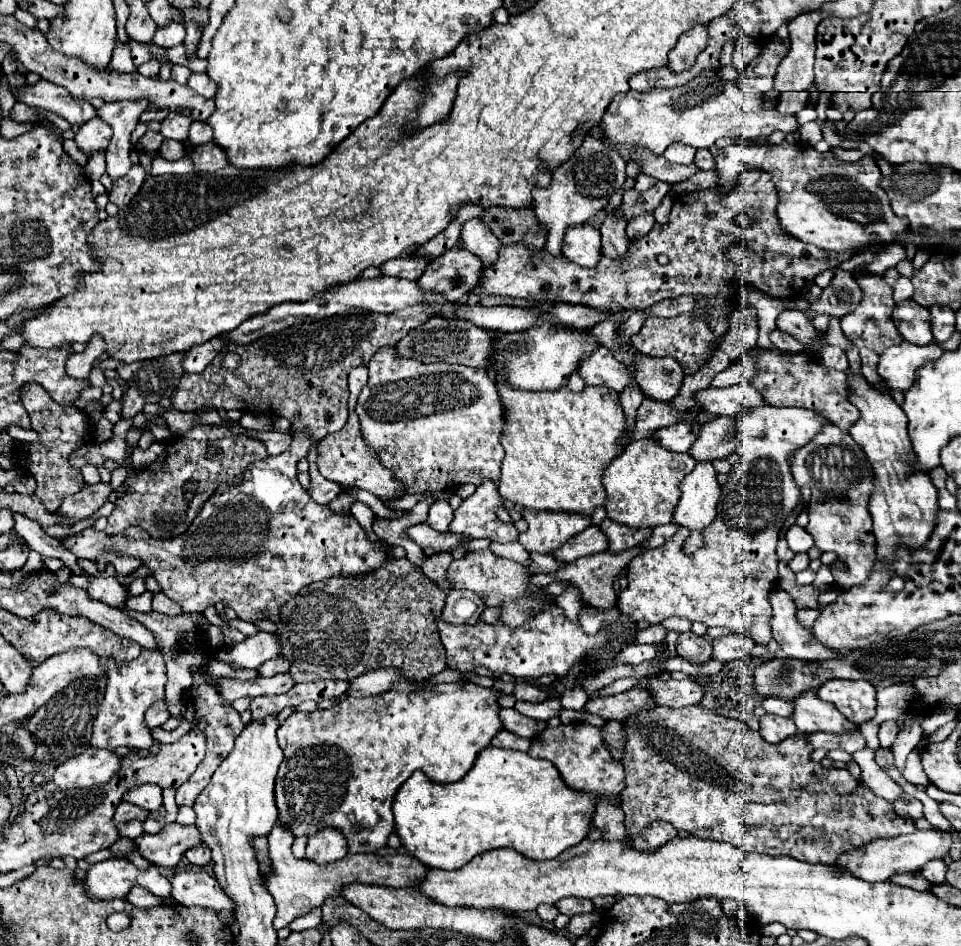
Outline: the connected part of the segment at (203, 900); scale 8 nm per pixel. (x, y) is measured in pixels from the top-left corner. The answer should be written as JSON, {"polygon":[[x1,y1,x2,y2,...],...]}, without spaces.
{"polygon":[[179,870,173,880,173,900,183,906,201,906,201,908,215,908,227,910,235,914,235,902,219,888,219,882,203,870]]}

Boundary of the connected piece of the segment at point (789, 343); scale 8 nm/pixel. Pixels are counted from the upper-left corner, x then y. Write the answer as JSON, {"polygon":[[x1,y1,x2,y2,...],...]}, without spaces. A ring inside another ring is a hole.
{"polygon":[[771,334,771,342,781,352,803,352,803,346,789,334]]}

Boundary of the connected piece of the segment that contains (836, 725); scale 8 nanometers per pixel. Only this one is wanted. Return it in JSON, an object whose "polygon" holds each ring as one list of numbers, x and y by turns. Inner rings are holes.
{"polygon":[[805,692,795,698,795,712,793,722,799,728,799,732,831,732,831,734,843,734,843,732,859,732,857,724,851,724,837,708,835,704,827,704,817,698,815,692]]}

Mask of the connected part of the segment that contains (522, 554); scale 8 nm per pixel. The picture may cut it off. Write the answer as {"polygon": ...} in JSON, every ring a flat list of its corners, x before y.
{"polygon":[[518,541,505,544,494,542,494,544,490,544,489,549,496,556,513,560,521,565,526,565,530,559,529,553]]}

